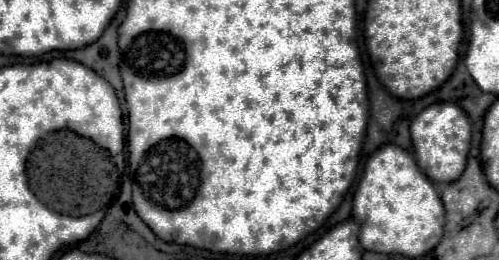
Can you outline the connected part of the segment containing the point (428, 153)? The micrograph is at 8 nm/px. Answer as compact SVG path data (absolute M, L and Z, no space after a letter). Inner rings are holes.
M433 103L425 107L411 123L411 141L413 153L419 169L435 183L455 181L467 163L469 141L471 141L471 123L467 113L455 103Z

